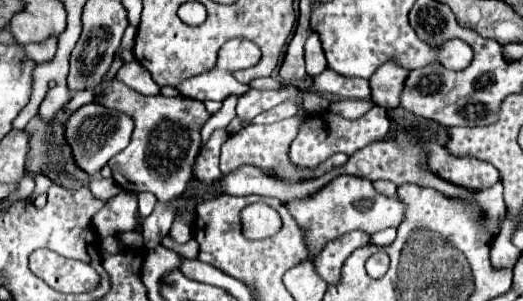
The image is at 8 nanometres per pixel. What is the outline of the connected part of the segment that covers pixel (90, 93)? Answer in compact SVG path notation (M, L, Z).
M95 89L78 91L75 93L73 98L66 104L65 110L67 111L67 113L72 114L81 106L92 102L95 95Z

